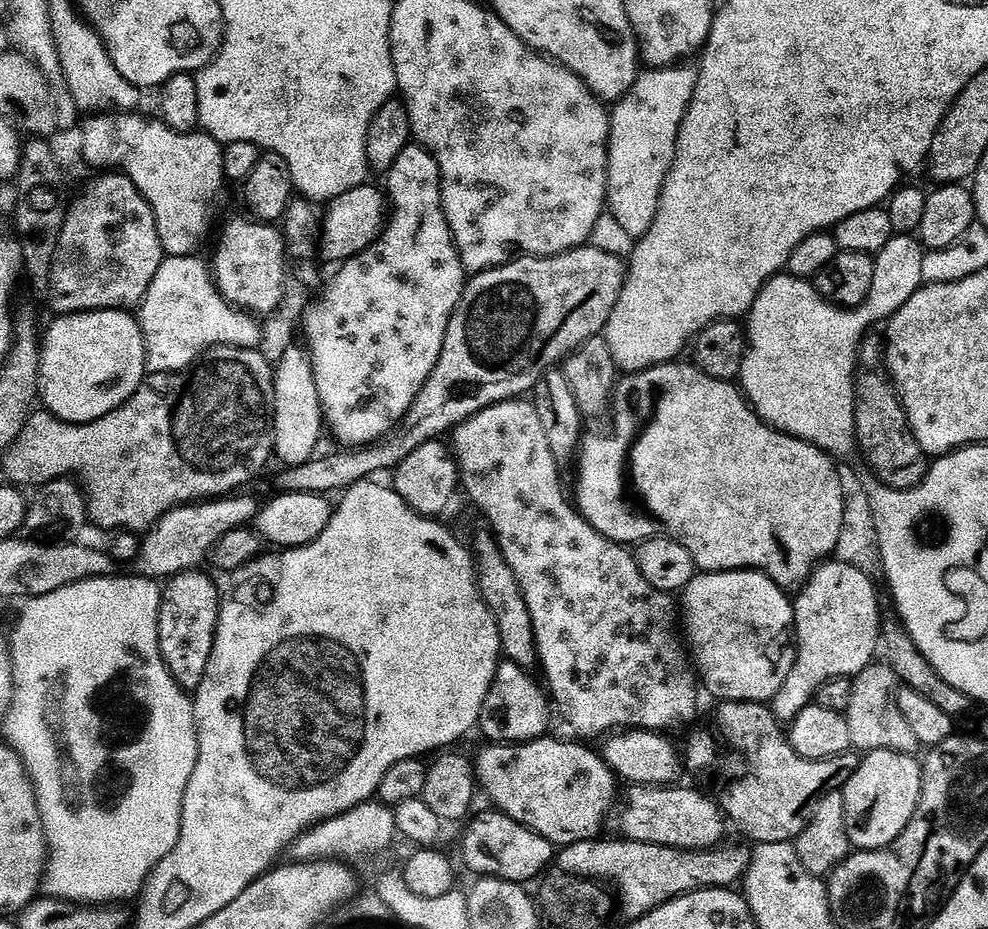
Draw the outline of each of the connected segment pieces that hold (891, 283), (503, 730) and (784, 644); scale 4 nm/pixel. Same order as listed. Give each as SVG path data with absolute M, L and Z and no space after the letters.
M896 234L888 245L882 249L875 257L876 273L874 274L874 282L870 286L870 294L854 309L847 309L843 306L837 306L831 299L820 297L820 292L815 288L815 283L807 280L801 280L798 276L791 274L781 274L772 277L765 284L764 288L758 294L758 298L752 304L751 312L747 313L746 321L746 347L744 350L744 361L740 367L738 377L739 387L742 389L747 401L756 410L757 416L764 421L765 424L772 425L778 432L784 432L788 436L796 436L800 440L812 444L815 448L820 448L829 456L837 461L843 462L848 460L852 455L857 455L858 445L856 443L856 378L858 375L858 367L856 368L856 355L860 352L860 343L864 340L864 335L875 326L876 323L887 322L892 319L892 315L898 310L902 310L902 306L906 306L906 302L910 302L910 298L914 298L916 291L922 287L924 280L922 278L922 262L926 249L920 240L912 234Z
M511 662L501 663L496 669L496 677L492 683L492 689L488 691L486 702L480 711L479 731L484 731L485 741L494 744L529 744L531 740L541 739L548 728L548 704L550 705L550 696L547 691L532 676L527 676L525 669L521 665Z
M737 570L735 572L700 572L699 574L692 577L692 581L689 582L686 587L684 587L682 593L682 599L684 599L684 604L682 600L682 632L686 637L687 647L690 649L690 659L698 673L699 679L702 681L703 687L706 689L708 687L708 692L712 696L717 696L717 701L727 702L729 700L748 700L751 704L763 704L765 702L771 702L775 695L782 690L783 683L786 682L787 675L790 674L790 670L794 666L796 661L796 654L794 651L794 629L796 626L796 610L793 604L793 601L788 600L789 593L785 589L781 588L779 584L774 583L771 578L765 572L757 572L755 570Z

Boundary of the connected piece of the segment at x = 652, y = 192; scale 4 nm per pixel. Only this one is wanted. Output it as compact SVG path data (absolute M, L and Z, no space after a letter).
M672 70L646 71L637 75L631 90L615 103L608 141L606 208L619 228L634 240L648 232L656 217L657 202L676 156L677 136L692 101L697 77L695 73L674 74Z

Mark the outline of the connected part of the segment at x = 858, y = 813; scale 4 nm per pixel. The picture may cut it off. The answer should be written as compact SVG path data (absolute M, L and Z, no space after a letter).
M878 749L867 753L863 759L844 783L842 795L848 843L853 849L870 852L892 847L906 830L925 791L926 776L915 755Z

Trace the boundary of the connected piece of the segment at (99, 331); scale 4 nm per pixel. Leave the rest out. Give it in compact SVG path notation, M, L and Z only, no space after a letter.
M106 308L102 312L70 312L57 315L55 319L56 321L49 326L48 332L46 328L42 336L42 347L40 350L40 390L38 396L42 404L44 400L43 407L51 412L53 416L57 416L59 420L64 420L70 424L90 424L98 418L110 414L116 408L122 407L140 389L141 384L144 383L146 379L146 367L143 330L139 319L135 315L114 308Z

